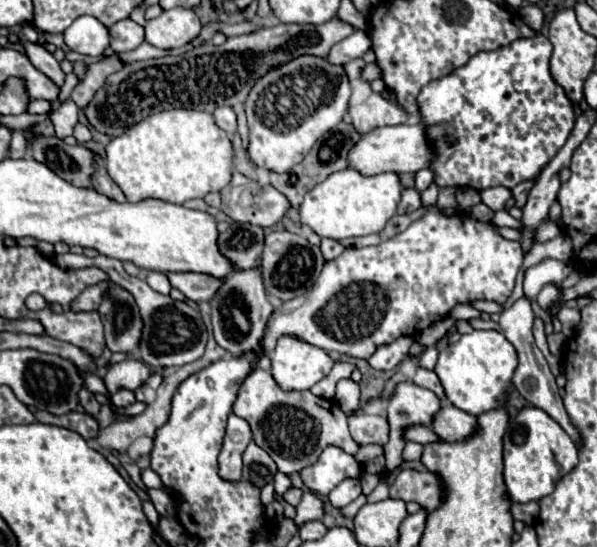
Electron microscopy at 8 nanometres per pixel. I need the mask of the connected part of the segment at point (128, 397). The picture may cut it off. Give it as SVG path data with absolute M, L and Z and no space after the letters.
M120 389L120 391L116 391L116 393L112 395L112 405L114 405L114 407L128 407L128 405L132 405L134 401L136 401L136 397L134 397L134 393L128 391L128 389Z

